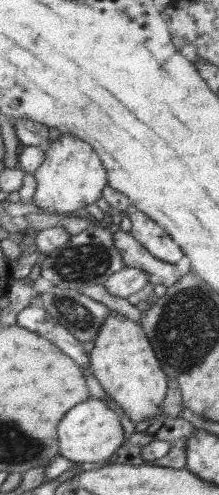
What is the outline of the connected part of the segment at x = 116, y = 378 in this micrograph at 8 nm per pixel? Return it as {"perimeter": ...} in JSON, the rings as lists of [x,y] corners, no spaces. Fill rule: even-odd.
{"perimeter":[[[110,310],[94,340],[90,369],[111,400],[122,407],[134,424],[162,413],[161,405],[167,393],[168,377],[165,375],[151,343],[139,321],[131,321],[118,311]]]}

